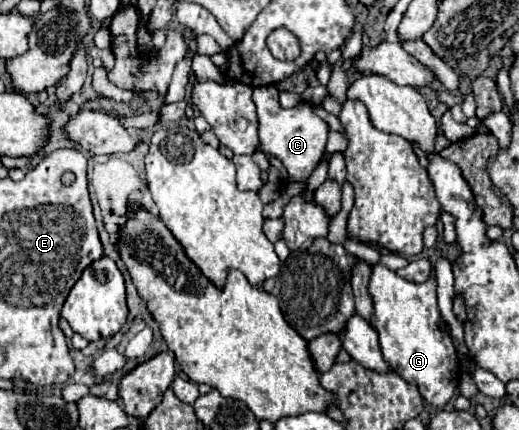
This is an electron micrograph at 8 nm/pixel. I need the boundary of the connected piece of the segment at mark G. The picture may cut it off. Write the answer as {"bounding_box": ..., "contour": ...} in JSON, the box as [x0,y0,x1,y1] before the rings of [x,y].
{"bounding_box":[368,262,460,408],"contour":[[[378,262],[372,266],[368,294],[374,306],[372,326],[380,336],[380,350],[386,364],[406,382],[416,384],[430,406],[444,408],[460,384],[460,368],[448,326],[436,304],[434,278],[430,276],[426,282],[414,284]]]}

